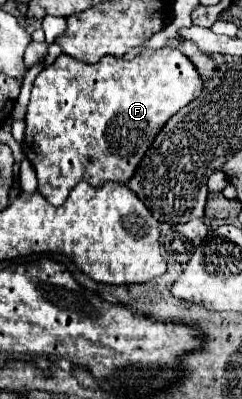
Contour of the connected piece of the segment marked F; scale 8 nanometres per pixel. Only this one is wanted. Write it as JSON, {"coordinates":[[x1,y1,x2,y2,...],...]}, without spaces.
{"coordinates":[[145,49,131,61,103,57,93,65,75,61,69,55,59,55,55,63,47,65,35,77,25,115,27,131,23,139,23,153,37,173,37,191,51,205,59,207,79,181,87,181,89,185,103,185,107,181,127,183,159,129,181,107,199,97,201,91,203,79,199,77,199,71,179,49]]}

